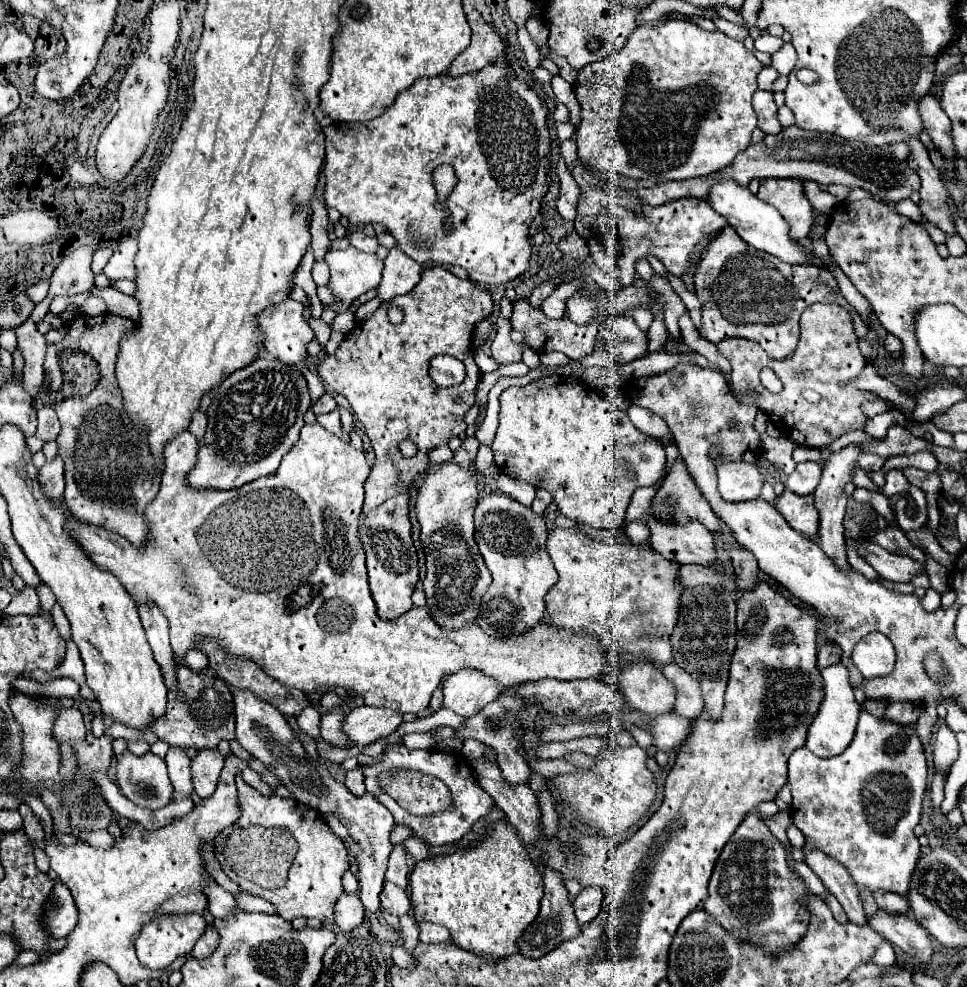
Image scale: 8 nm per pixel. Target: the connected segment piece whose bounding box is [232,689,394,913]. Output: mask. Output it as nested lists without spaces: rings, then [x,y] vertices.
[[[234,689],[232,695],[234,695],[234,715],[236,715],[236,741],[246,751],[250,751],[252,757],[260,759],[274,775],[278,775],[298,801],[320,813],[330,813],[330,811],[336,813],[340,821],[348,827],[352,839],[358,841],[358,845],[362,847],[362,853],[356,857],[360,867],[358,871],[360,899],[370,913],[378,913],[380,911],[378,895],[382,891],[384,871],[388,867],[388,855],[392,851],[392,843],[388,839],[394,827],[392,813],[388,813],[388,809],[380,805],[380,801],[376,801],[376,797],[372,797],[370,793],[362,797],[352,795],[342,783],[334,781],[328,775],[328,769],[322,763],[314,763],[306,755],[304,747],[294,739],[290,725],[286,723],[284,715],[278,709],[256,699],[256,695],[248,693],[248,689]]]

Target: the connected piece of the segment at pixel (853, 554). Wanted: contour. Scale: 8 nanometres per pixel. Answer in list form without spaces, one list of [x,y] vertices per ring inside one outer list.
[[[846,543],[846,553],[848,557],[848,562],[858,573],[862,573],[866,579],[870,581],[878,581],[880,577],[876,575],[876,571],[870,567],[870,565],[858,555],[856,548],[853,545]]]

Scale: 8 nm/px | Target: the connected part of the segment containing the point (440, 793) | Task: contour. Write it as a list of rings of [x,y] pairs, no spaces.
[[[410,771],[384,773],[382,785],[412,815],[430,817],[454,809],[448,787],[436,777]]]

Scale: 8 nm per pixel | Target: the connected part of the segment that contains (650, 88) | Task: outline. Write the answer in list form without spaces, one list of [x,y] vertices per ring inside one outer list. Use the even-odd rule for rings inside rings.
[[[672,19],[662,25],[640,25],[624,49],[602,61],[580,69],[576,79],[576,99],[582,107],[582,123],[578,127],[578,157],[596,173],[620,173],[632,179],[678,181],[708,175],[728,165],[750,143],[756,129],[756,113],[752,109],[752,93],[758,89],[756,75],[762,63],[744,43],[714,31],[702,33],[698,25]]]

